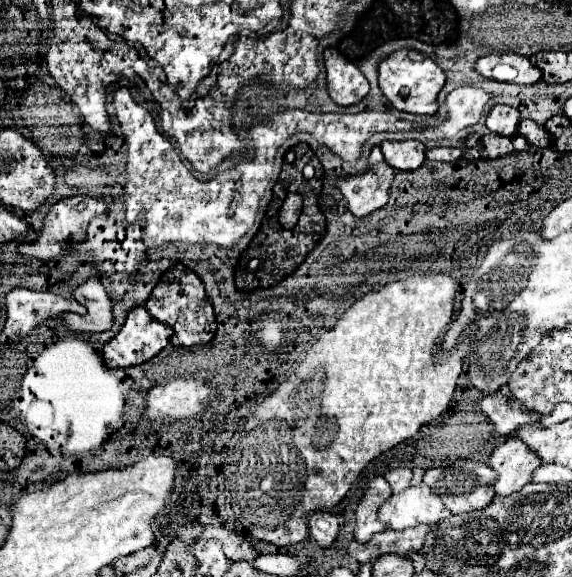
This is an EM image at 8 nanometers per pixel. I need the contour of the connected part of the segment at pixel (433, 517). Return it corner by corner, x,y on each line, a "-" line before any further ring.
416,485
390,495
378,509
378,519
382,519
388,529
402,531
406,527
416,527
418,523
438,523
444,513
446,509
440,497
430,491
430,487

